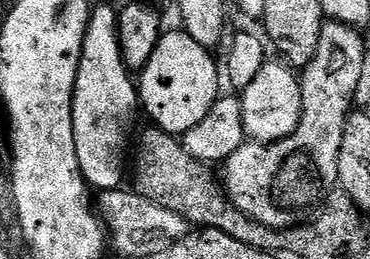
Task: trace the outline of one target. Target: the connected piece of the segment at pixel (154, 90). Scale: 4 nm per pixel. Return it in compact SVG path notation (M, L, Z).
M167 30L159 39L136 86L141 110L150 114L149 122L169 135L181 137L192 125L200 125L200 121L208 117L208 109L220 98L220 67L210 56L213 55L211 48L200 45L200 41L187 35L185 30L177 30Z

